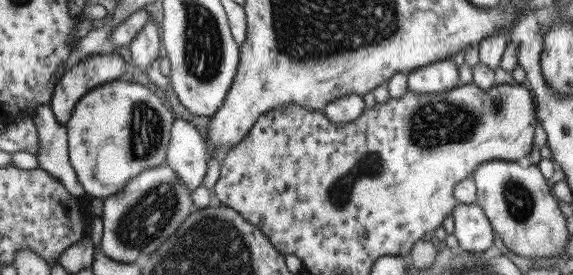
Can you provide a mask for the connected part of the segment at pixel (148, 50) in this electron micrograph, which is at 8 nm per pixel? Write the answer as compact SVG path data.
M149 18L147 24L143 24L139 28L139 32L133 36L129 43L131 62L144 71L155 58L159 58L157 54L160 42L157 34L157 26L152 18Z

